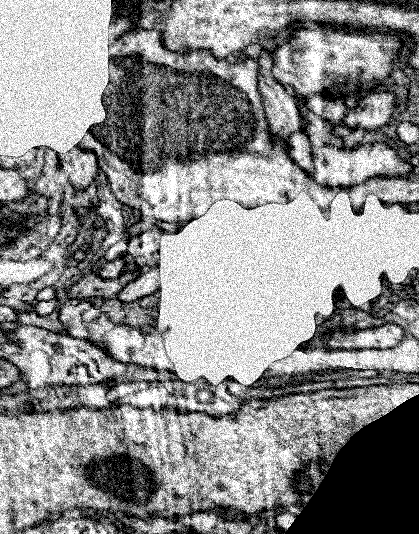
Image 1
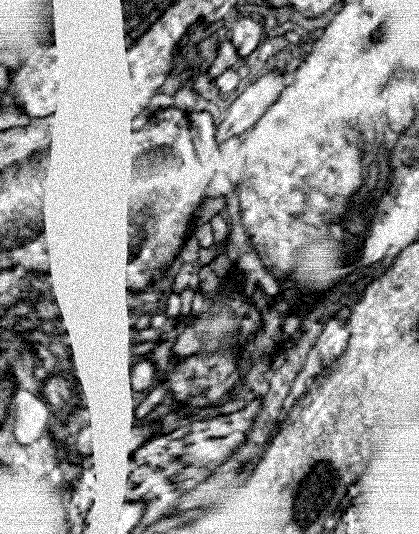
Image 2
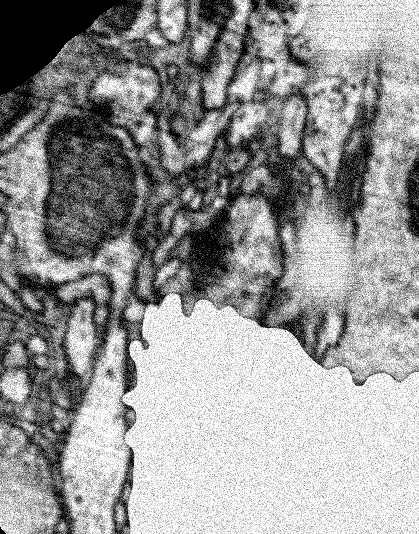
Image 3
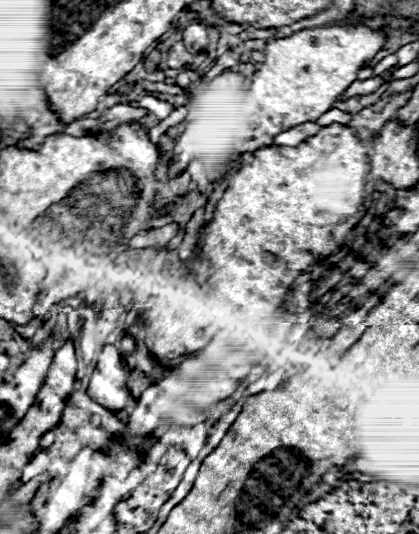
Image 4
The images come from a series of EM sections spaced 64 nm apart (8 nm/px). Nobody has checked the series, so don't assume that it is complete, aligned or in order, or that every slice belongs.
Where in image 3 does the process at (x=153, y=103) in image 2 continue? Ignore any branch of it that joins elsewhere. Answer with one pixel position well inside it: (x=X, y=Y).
(x=9, y=273)

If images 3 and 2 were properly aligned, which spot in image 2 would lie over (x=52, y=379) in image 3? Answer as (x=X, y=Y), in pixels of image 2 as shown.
(x=263, y=63)

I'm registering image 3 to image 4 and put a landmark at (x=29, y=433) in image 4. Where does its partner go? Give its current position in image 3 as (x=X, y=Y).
(x=238, y=32)

